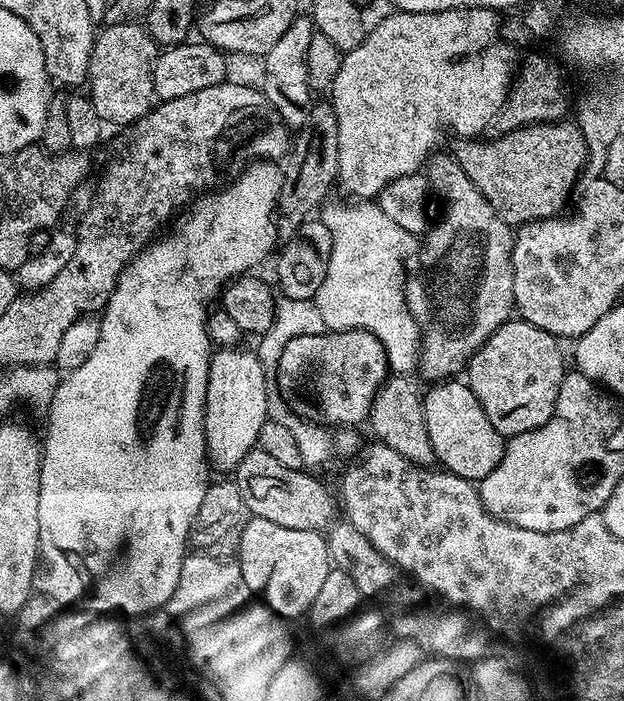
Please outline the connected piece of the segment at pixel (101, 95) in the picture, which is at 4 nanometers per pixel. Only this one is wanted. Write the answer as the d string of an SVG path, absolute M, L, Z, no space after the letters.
M143 23L110 24L97 31L90 54L86 88L89 88L87 91L90 93L94 110L98 110L105 125L132 126L147 112L152 111L158 100L154 90L154 66L157 55L158 46Z

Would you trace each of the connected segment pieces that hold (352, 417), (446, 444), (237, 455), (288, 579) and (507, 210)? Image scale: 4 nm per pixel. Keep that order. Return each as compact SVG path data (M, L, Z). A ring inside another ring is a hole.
M359 328L349 332L327 330L286 343L278 363L276 384L294 414L325 426L360 426L368 418L377 390L388 379L386 350L374 334Z
M449 378L431 385L423 393L426 434L430 434L430 446L434 450L439 467L452 472L458 478L478 482L498 466L504 457L505 437L490 426L486 410L474 398L467 383L460 378Z
M224 346L213 351L206 402L204 403L204 433L208 462L220 472L235 473L236 467L260 443L260 431L269 419L267 378L255 351L241 346Z
M252 516L242 533L238 563L246 586L268 609L285 618L303 617L326 583L330 567L327 539L314 530L290 530Z
M568 118L546 120L495 138L497 140L488 140L485 144L480 138L455 141L456 159L486 202L490 202L496 213L513 226L561 215L569 207L580 173L588 161L588 147L580 125Z

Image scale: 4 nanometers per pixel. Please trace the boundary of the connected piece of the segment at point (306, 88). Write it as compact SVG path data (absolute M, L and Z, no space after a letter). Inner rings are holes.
M300 14L294 22L290 22L290 30L270 46L270 50L262 58L264 64L264 96L278 110L278 114L289 129L300 130L310 118L310 110L314 103L314 93L306 74L306 50L310 50L310 38L314 35L312 21L307 15Z

